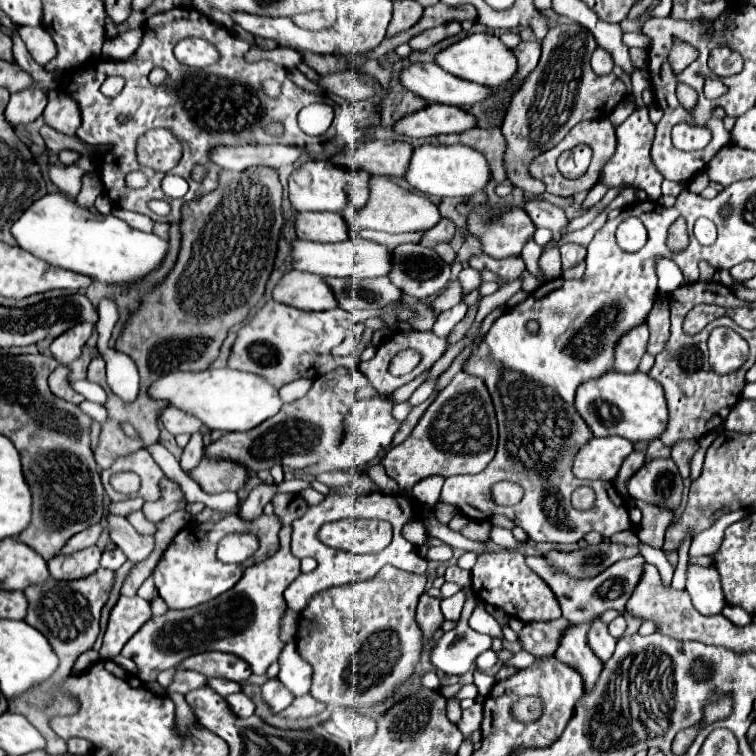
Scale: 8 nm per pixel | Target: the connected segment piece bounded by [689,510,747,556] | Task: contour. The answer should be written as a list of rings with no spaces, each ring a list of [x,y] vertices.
[[[735,510],[735,512],[723,514],[719,520],[715,520],[715,524],[711,528],[707,528],[695,536],[695,542],[691,542],[689,556],[703,556],[703,554],[715,552],[715,548],[719,548],[719,544],[723,542],[725,528],[729,524],[733,524],[735,520],[741,520],[745,514],[747,514],[747,510]]]

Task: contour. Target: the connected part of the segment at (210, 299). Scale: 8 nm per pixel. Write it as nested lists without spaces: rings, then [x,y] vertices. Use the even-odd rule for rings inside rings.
[[[253,166],[243,172],[219,172],[219,186],[197,198],[191,200],[189,204],[183,204],[181,210],[181,248],[177,262],[173,270],[167,274],[167,278],[151,288],[147,296],[143,298],[143,304],[139,306],[137,312],[133,312],[123,330],[121,336],[115,342],[115,350],[127,354],[139,370],[141,376],[141,386],[139,386],[139,396],[133,402],[123,402],[117,398],[107,382],[105,382],[105,360],[103,356],[95,356],[89,364],[87,380],[99,384],[107,392],[107,402],[103,404],[107,410],[107,420],[101,424],[99,432],[99,444],[93,448],[93,456],[99,468],[109,468],[111,462],[117,456],[131,454],[139,448],[147,448],[159,440],[159,422],[157,414],[159,410],[167,408],[163,402],[153,402],[147,398],[147,388],[151,386],[153,380],[157,380],[163,374],[169,374],[171,370],[207,370],[211,362],[217,358],[219,348],[223,340],[227,338],[227,332],[233,324],[239,324],[245,320],[249,310],[259,302],[259,298],[265,292],[265,284],[269,280],[269,274],[273,270],[273,258],[277,252],[277,240],[281,234],[283,226],[283,216],[281,216],[281,184],[277,178],[277,170],[269,166]],[[119,422],[129,422],[141,440],[133,440],[119,430]]]

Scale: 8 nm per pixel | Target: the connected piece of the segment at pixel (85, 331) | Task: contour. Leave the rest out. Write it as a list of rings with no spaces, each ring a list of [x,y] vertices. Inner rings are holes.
[[[81,322],[81,324],[75,324],[73,328],[69,328],[67,332],[63,332],[61,336],[57,336],[51,342],[51,352],[57,358],[57,362],[61,362],[63,366],[73,362],[81,354],[81,348],[89,340],[91,332],[93,332],[93,324]]]

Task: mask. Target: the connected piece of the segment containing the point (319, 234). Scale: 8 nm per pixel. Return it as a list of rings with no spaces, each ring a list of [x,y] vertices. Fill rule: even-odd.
[[[297,212],[295,234],[303,240],[341,242],[349,238],[349,228],[337,212]]]

